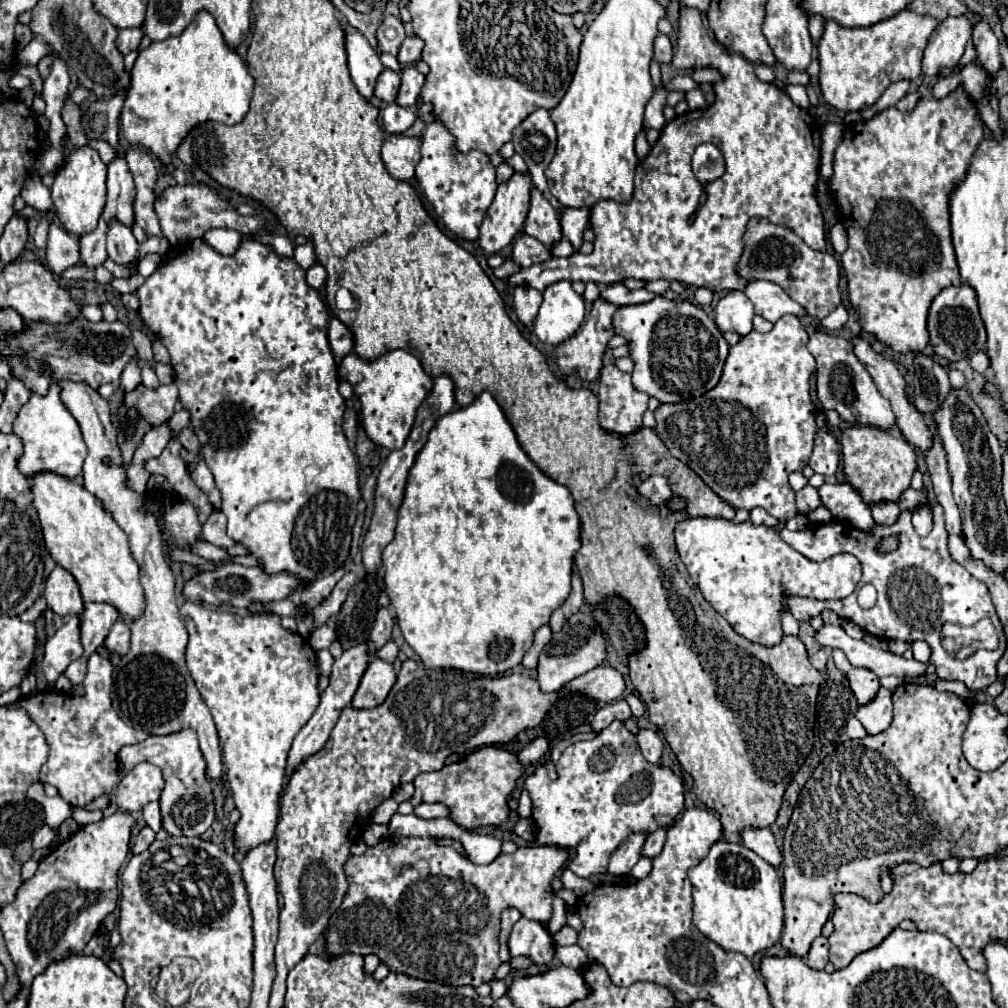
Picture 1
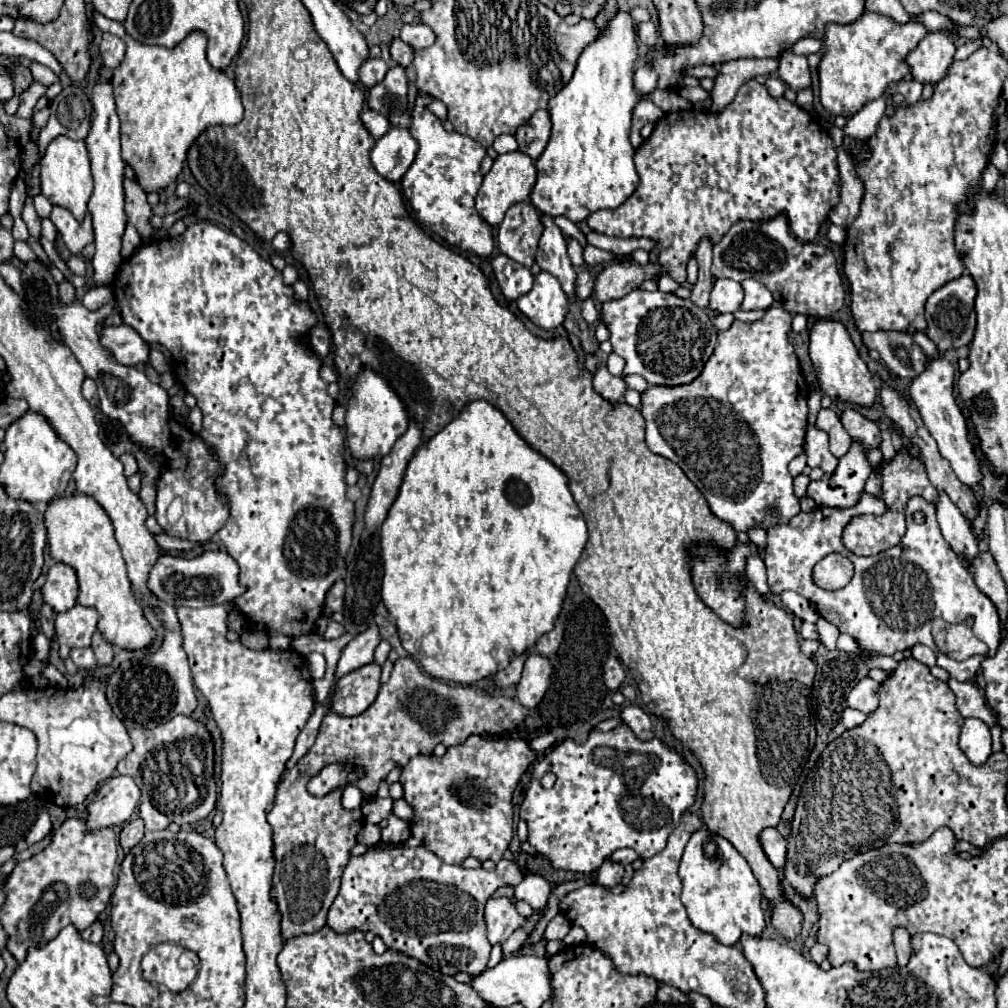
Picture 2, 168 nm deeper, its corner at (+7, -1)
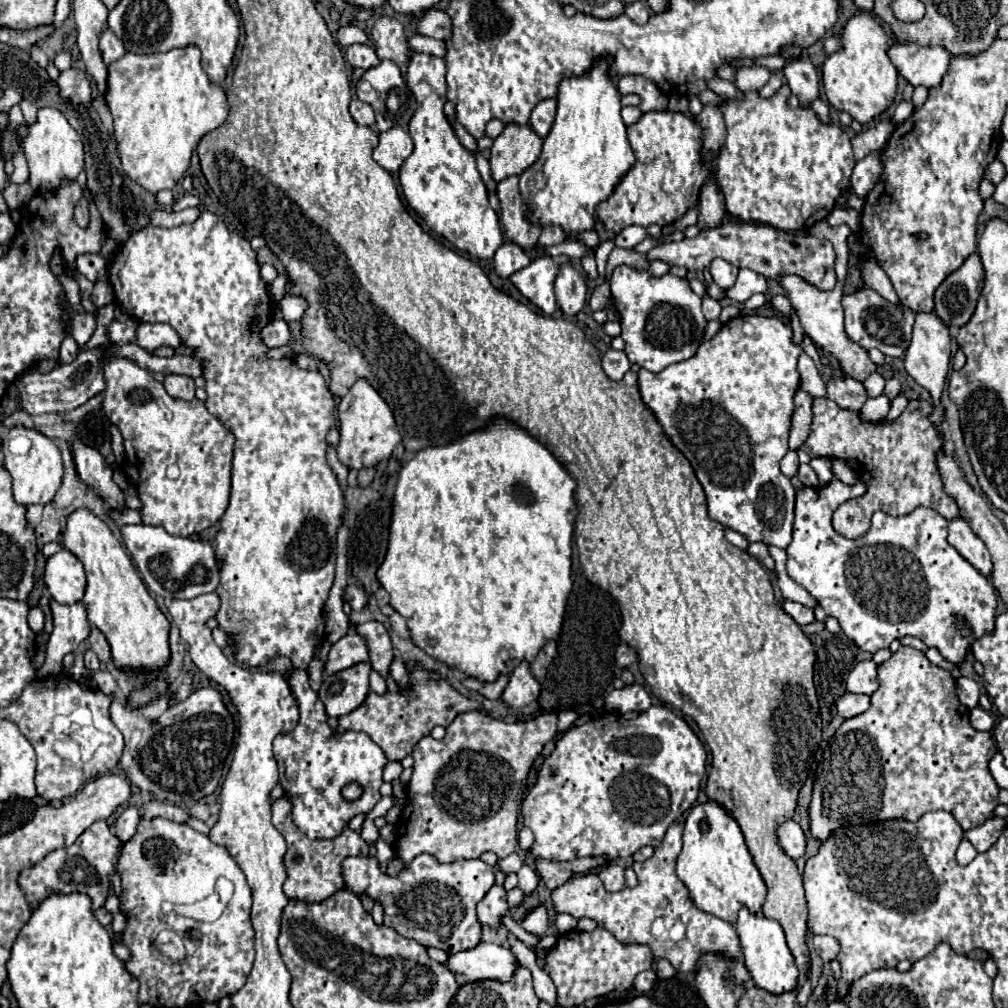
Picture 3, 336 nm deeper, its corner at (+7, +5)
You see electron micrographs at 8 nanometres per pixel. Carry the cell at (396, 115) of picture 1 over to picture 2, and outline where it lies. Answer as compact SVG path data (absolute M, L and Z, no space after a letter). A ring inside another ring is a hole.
M364 109L364 111L360 113L360 121L362 121L362 125L370 131L370 135L372 135L374 139L380 139L380 137L390 129L388 119L386 119L384 115L372 111L372 109Z

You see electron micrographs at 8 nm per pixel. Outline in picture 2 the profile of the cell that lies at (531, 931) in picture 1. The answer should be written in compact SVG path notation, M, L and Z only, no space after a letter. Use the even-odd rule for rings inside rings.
M490 897L484 911L486 927L488 927L488 941L504 943L514 929L518 929L524 923L524 917L516 911L516 907L510 903L508 897L494 899Z

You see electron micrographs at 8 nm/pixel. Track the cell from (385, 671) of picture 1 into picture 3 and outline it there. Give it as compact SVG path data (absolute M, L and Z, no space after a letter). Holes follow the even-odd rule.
M358 663L340 673L324 677L320 687L320 699L330 717L342 717L362 705L370 691L370 671L370 663Z

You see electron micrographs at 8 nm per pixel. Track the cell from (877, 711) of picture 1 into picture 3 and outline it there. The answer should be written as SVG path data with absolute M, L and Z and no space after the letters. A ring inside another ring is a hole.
M872 659L860 661L846 679L846 691L850 693L862 693L872 695L878 689L878 677L876 677L876 663Z

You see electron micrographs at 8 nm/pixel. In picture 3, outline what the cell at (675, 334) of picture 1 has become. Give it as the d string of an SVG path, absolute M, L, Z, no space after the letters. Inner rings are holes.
M620 265L612 273L610 289L612 289L614 307L620 315L620 325L622 325L620 337L626 343L624 353L628 355L630 363L636 363L652 373L660 373L668 365L686 361L696 355L698 347L704 343L704 333L706 333L708 321L704 319L704 313L700 309L702 299L688 287L686 279L674 277L670 273L666 273L664 277L650 277L646 271L640 271L640 269L628 267L628 265Z

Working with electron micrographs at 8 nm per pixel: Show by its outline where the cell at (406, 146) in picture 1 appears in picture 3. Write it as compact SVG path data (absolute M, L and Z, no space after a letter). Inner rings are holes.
M396 125L386 133L380 133L380 141L374 149L374 161L386 171L396 173L402 167L402 163L412 155L412 151L414 143L410 133L404 127Z

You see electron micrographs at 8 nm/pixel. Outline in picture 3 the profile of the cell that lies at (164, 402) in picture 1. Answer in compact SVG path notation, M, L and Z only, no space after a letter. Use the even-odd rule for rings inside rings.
M104 357L106 391L102 407L108 419L120 429L124 437L126 461L124 469L130 481L138 487L144 509L140 511L146 525L164 527L178 537L190 537L212 527L224 515L230 499L230 475L232 475L232 449L234 437L228 433L216 417L212 417L200 399L180 401L172 399L164 385L154 379L148 369L138 367L128 357Z

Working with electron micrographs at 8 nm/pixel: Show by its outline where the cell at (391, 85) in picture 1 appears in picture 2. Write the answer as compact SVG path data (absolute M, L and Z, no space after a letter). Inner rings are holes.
M368 57L364 59L364 63L360 65L360 71L358 71L358 77L360 81L366 85L366 87L372 87L376 83L380 83L384 79L388 71L388 65L380 59L380 57Z

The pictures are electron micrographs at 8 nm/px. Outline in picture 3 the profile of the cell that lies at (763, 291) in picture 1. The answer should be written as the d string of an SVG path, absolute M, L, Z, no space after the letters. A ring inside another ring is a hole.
M740 269L740 275L738 275L734 287L728 289L726 295L730 295L732 301L744 303L756 293L766 293L766 289L768 289L768 281L762 275L758 275L752 269Z

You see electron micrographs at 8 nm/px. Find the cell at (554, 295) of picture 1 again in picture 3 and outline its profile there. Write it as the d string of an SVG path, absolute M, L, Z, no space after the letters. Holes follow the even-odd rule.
M542 255L542 257L536 257L528 267L516 271L510 281L514 283L514 287L530 301L534 303L538 309L544 311L544 315L552 315L556 311L556 297L554 297L554 279L556 279L556 273L558 273L558 263L550 257L550 255Z

